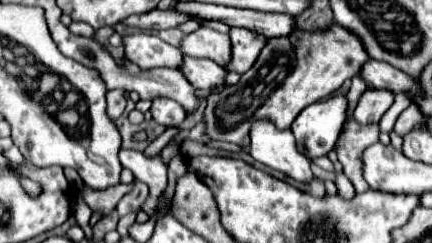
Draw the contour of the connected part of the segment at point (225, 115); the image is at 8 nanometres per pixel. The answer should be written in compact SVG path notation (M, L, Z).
M338 25L318 33L296 29L294 35L288 35L286 39L270 39L256 63L236 85L226 87L222 95L208 97L206 109L214 109L214 141L248 147L250 127L262 119L270 119L278 129L288 129L304 107L330 97L344 81L358 75L366 59L370 57L360 39Z

